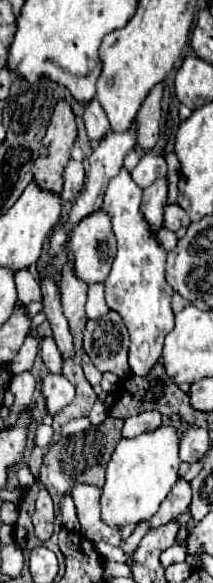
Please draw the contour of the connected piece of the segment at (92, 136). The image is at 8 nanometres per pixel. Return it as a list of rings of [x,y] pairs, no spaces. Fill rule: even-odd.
[[[91,100],[91,104],[85,106],[85,114],[83,114],[85,126],[87,126],[87,136],[91,142],[99,142],[103,140],[103,136],[109,132],[109,122],[105,118],[103,108],[99,106],[97,100]]]

